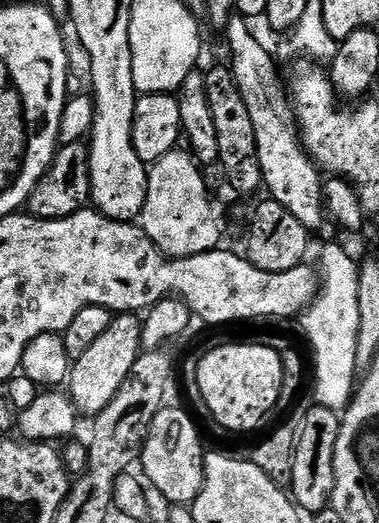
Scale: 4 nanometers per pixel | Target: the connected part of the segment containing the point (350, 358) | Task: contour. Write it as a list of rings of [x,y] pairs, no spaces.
[[[330,244],[322,252],[320,267],[320,287],[318,297],[302,313],[300,323],[310,339],[310,348],[314,351],[314,396],[323,408],[345,409],[356,391],[356,376],[359,371],[356,362],[356,340],[360,334],[360,286],[358,285],[359,261],[353,260],[338,244]]]

